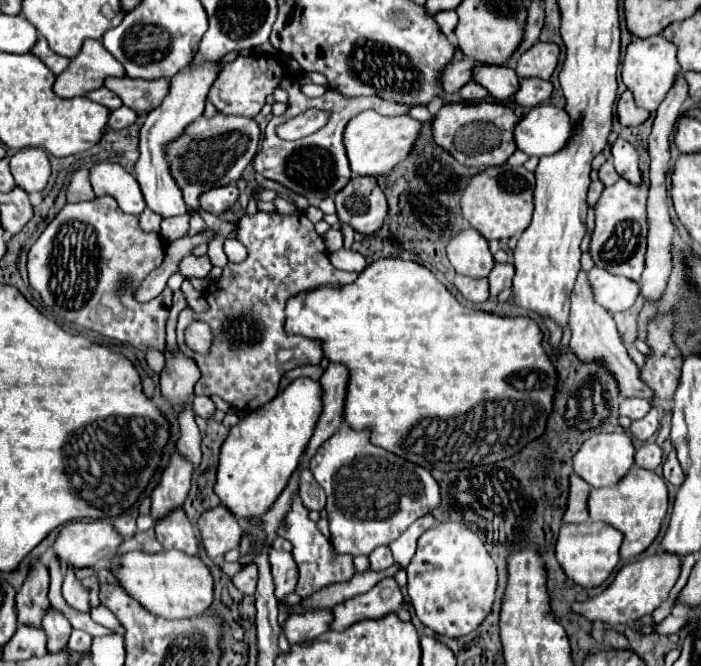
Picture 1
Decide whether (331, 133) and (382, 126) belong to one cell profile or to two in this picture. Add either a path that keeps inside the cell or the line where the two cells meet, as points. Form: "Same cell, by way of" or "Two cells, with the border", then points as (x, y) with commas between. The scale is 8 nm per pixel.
Two cells, with the border (352, 174), (344, 146), (344, 130), (347, 123), (355, 115), (366, 110), (377, 111), (377, 113), (384, 116), (407, 114)

